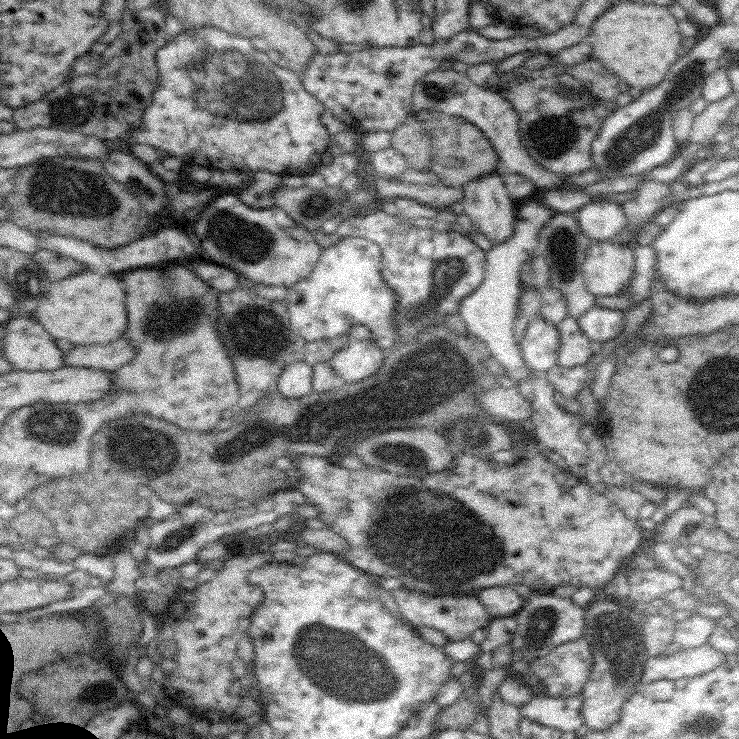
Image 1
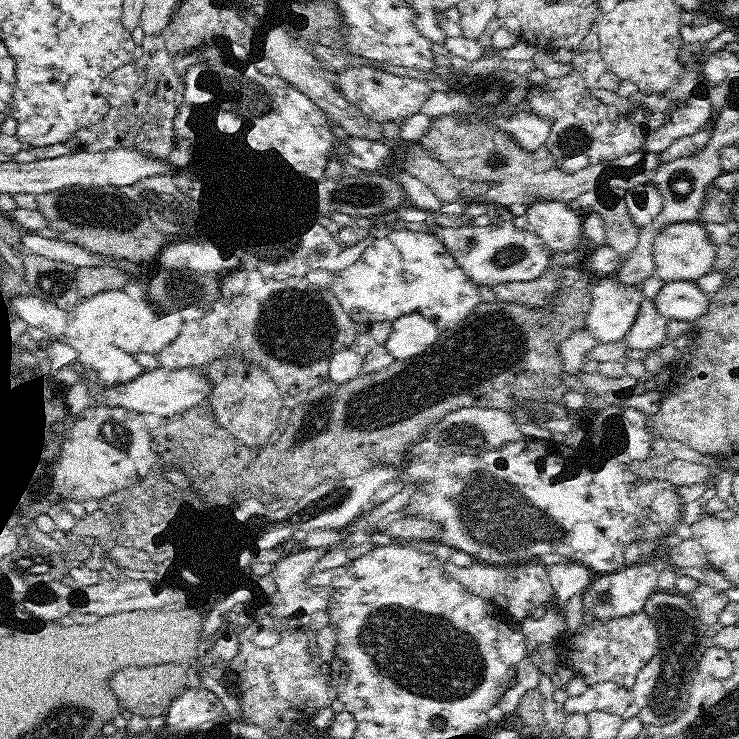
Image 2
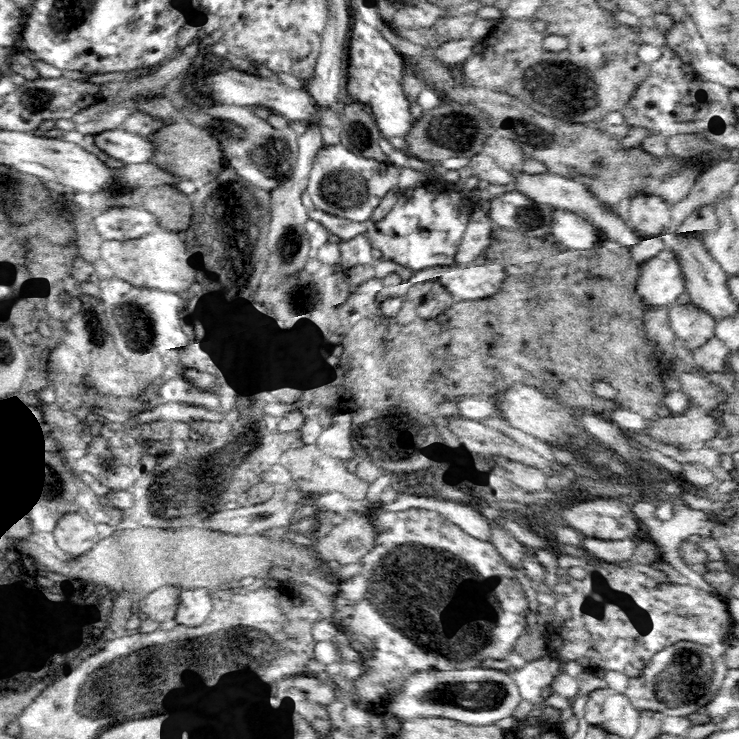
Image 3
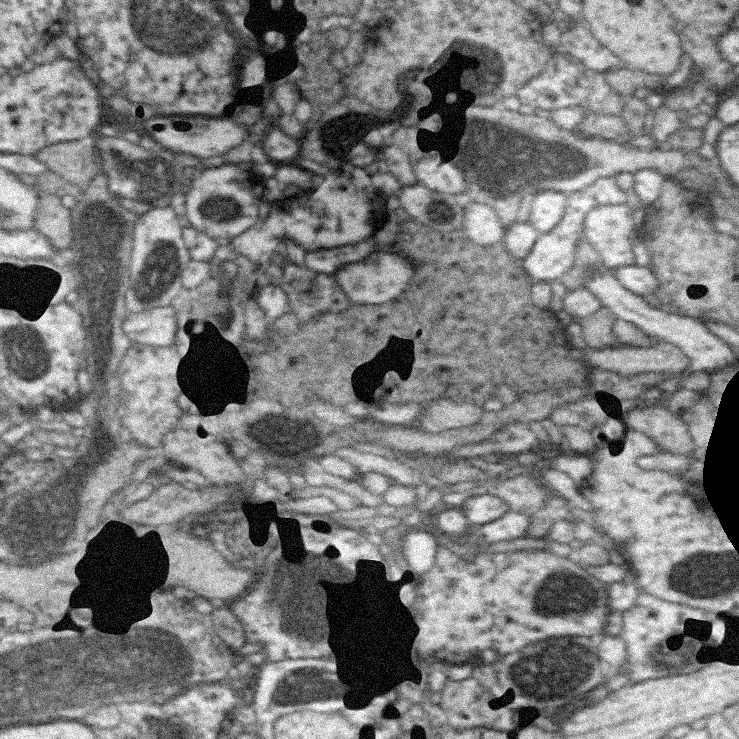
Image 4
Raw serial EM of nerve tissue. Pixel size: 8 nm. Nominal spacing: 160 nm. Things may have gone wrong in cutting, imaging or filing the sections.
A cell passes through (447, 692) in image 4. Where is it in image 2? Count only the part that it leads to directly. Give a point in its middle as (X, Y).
(603, 729)

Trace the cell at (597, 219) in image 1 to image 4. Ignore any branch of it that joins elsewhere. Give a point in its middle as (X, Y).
(549, 207)

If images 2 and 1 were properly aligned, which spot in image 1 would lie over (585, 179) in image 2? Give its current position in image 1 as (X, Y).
(535, 191)

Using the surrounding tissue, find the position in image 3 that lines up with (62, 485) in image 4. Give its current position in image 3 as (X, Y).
(205, 464)

